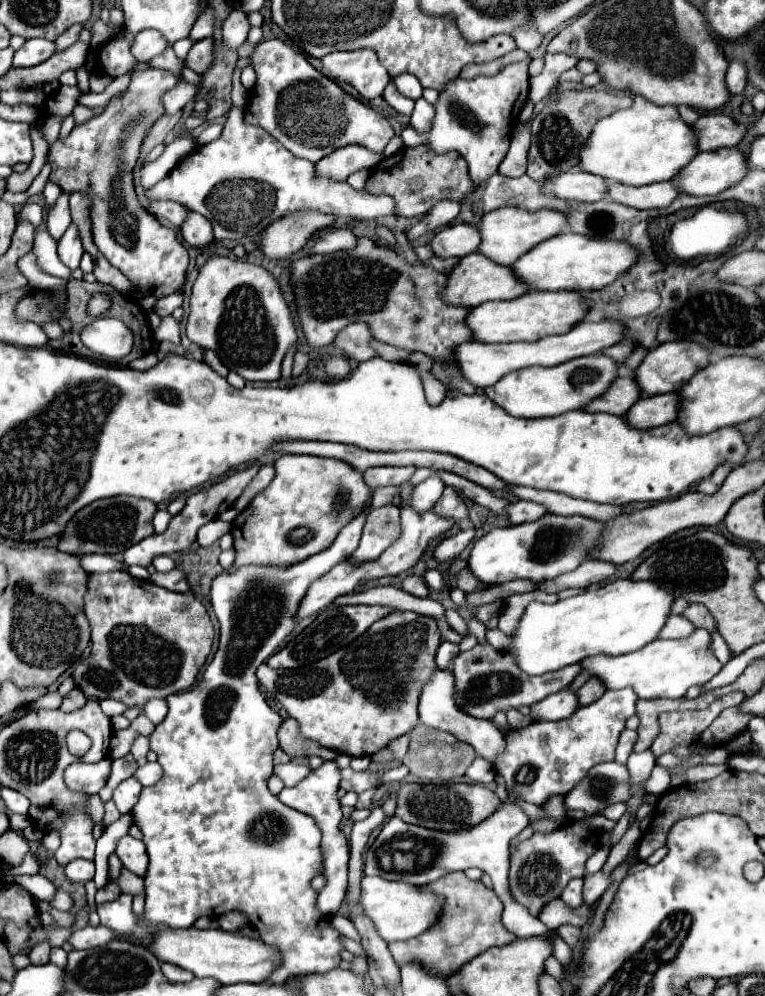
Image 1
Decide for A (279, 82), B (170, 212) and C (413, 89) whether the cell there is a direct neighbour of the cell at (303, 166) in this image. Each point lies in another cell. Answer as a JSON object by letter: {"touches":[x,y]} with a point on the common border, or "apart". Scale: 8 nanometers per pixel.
{"A":{"touches":[276,139]},"B":{"touches":[172,201]},"C":"apart"}

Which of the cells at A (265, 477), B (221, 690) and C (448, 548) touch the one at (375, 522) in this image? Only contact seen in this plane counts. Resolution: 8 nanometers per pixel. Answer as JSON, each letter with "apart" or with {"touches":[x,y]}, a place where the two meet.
{"A":"apart","B":{"touches":[361,534]},"C":"apart"}

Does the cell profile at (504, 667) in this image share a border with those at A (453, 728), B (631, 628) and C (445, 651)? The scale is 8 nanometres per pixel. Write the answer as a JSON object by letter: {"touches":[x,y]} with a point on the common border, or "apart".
{"A":{"touches":[460,706]},"B":{"touches":[537,674]},"C":{"touches":[453,660]}}

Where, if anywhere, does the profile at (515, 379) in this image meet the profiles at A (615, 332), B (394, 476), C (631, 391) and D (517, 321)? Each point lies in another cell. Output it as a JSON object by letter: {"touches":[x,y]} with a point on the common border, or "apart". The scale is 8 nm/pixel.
{"A":{"touches":[541,366]},"B":"apart","C":{"touches":[603,393]},"D":"apart"}

